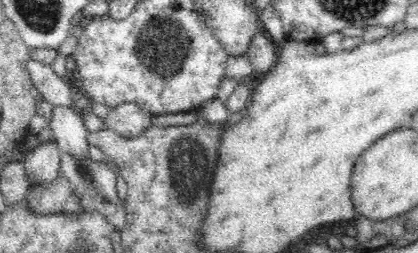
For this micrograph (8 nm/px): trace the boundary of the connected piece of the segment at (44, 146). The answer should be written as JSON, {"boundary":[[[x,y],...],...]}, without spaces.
{"boundary":[[[54,139],[41,143],[26,156],[25,171],[32,187],[50,184],[61,172],[61,151]]]}

